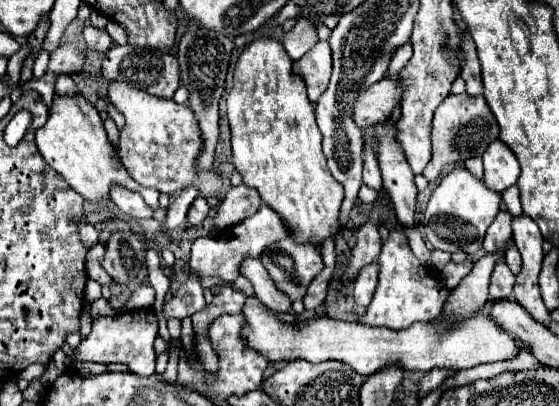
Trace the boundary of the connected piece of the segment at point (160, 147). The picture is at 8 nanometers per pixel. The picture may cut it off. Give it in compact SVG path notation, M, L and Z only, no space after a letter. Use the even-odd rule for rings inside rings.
M110 83L108 97L110 97L112 105L126 117L126 125L124 125L124 131L120 133L120 141L118 141L118 151L134 181L138 181L142 187L154 187L156 191L160 191L164 195L172 195L184 187L196 187L200 191L200 195L204 195L204 197L220 195L222 177L220 177L218 167L200 171L196 166L196 159L200 157L200 151L204 149L204 139L200 133L200 125L194 117L194 111L188 105L178 105L174 99L158 99L136 87L130 87L128 83Z

